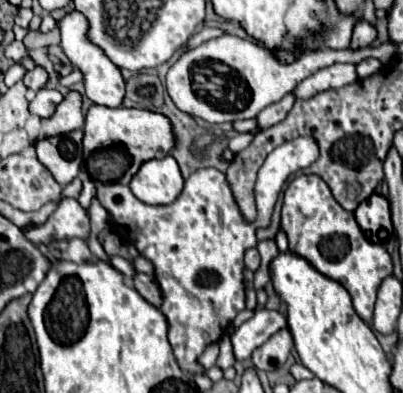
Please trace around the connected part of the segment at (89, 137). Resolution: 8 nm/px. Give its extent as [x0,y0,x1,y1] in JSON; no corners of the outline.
[83,104,175,185]

